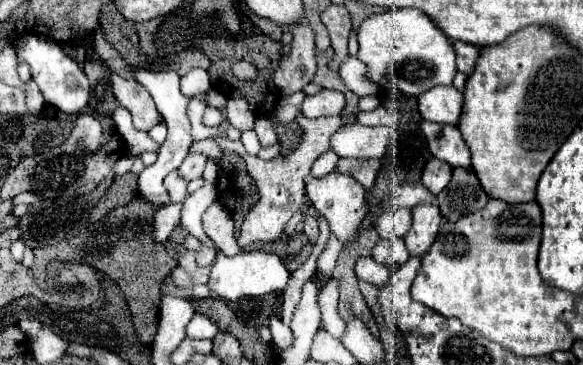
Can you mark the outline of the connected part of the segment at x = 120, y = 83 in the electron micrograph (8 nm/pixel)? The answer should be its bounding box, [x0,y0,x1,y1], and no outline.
[112,74,162,132]

